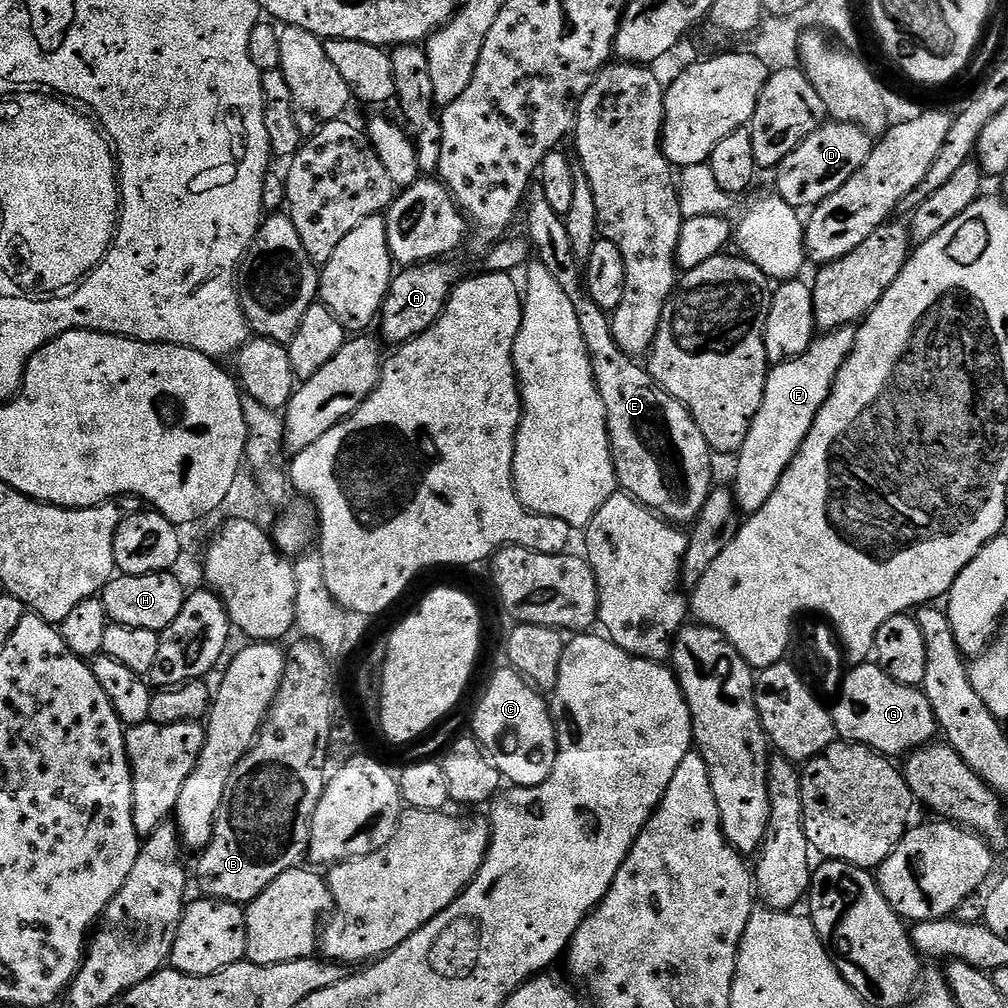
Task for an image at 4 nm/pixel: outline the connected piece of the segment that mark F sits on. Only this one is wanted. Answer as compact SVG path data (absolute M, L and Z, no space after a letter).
M855 327L836 328L833 332L817 335L798 358L775 365L769 371L762 406L758 414L754 414L750 434L746 434L746 442L742 442L735 457L734 491L736 507L741 513L762 510L770 494L774 494L782 474L786 474L790 462L794 462L802 442L806 442L806 434L810 434L810 426L814 426L818 410L822 410L826 398L830 398L838 370L842 370L846 358L852 353L855 341Z

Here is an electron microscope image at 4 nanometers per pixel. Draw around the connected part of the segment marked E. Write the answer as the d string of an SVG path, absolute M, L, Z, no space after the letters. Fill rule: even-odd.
M538 182L529 187L526 216L527 212L526 235L532 241L538 262L546 266L554 278L558 278L558 286L562 286L562 290L566 290L566 298L574 302L578 326L582 326L582 338L590 354L590 366L594 370L598 394L602 394L602 406L606 406L617 485L665 520L677 526L691 525L699 516L702 506L706 506L706 498L714 487L714 453L708 447L702 430L698 430L698 422L694 422L682 402L658 386L647 367L640 365L639 368L636 365L639 363L618 346L612 336L609 313L588 297L582 262L574 254L574 246L570 246L570 234L566 234L564 217L550 207L546 190L542 190Z

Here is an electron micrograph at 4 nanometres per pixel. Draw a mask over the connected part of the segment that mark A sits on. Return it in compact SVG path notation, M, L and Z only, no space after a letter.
M452 260L429 261L426 264L411 265L401 269L392 280L392 287L389 289L387 298L381 308L381 315L378 320L378 329L382 334L381 339L392 346L399 346L403 343L420 336L437 321L438 317L444 312L448 302L449 294L455 288L457 282L461 279L462 273L458 265L452 263Z

